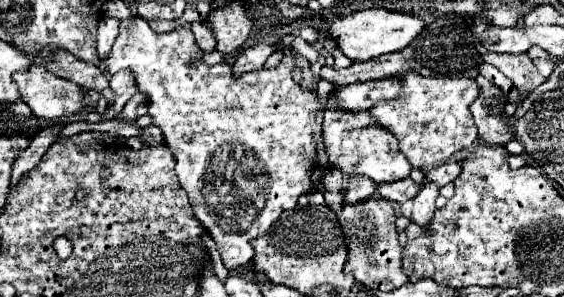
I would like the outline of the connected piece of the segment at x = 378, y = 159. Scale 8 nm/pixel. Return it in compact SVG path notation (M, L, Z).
M334 91L328 95L328 105L324 111L324 143L326 143L326 151L330 155L330 163L334 163L334 167L338 167L344 175L364 175L370 177L376 183L390 183L390 181L398 181L410 175L412 167L406 161L406 157L400 153L398 149L398 139L380 125L366 125L360 127L354 119L358 119L358 115L368 115L370 111L344 111L338 107L338 99L334 95Z

